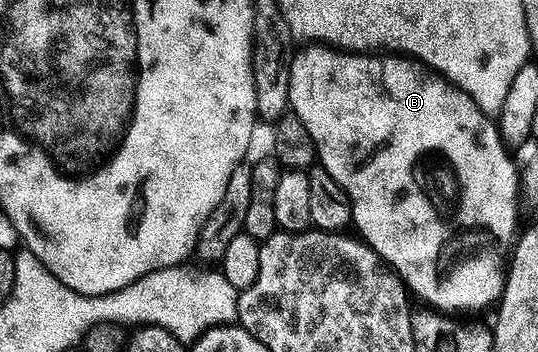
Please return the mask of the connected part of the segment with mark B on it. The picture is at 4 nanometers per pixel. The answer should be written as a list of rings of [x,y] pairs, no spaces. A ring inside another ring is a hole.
[[[312,42],[300,53],[297,51],[290,60],[290,110],[302,120],[307,133],[316,147],[316,157],[319,167],[324,168],[348,191],[352,200],[352,224],[355,231],[363,238],[369,248],[383,258],[385,264],[404,282],[413,297],[421,296],[424,304],[439,310],[444,314],[459,313],[459,308],[484,308],[487,304],[495,305],[504,294],[506,279],[502,269],[506,257],[514,244],[516,232],[516,204],[518,205],[518,164],[508,157],[509,149],[500,139],[500,129],[494,123],[493,117],[486,115],[469,96],[439,72],[435,72],[426,64],[407,54],[365,54],[349,52],[336,46],[325,46],[320,42]],[[456,228],[476,228],[468,232],[457,244],[452,244],[452,235]],[[476,252],[476,280],[444,280],[448,276],[448,264],[459,256],[472,256]]]

